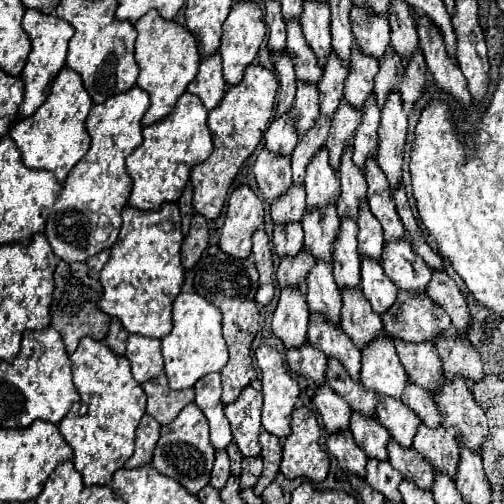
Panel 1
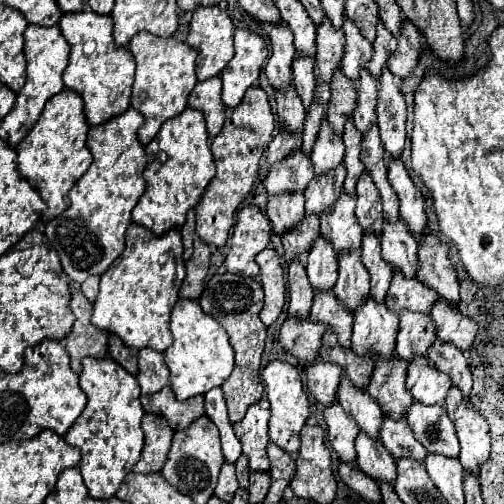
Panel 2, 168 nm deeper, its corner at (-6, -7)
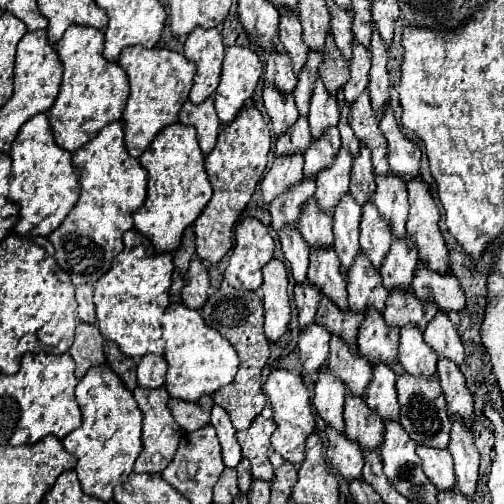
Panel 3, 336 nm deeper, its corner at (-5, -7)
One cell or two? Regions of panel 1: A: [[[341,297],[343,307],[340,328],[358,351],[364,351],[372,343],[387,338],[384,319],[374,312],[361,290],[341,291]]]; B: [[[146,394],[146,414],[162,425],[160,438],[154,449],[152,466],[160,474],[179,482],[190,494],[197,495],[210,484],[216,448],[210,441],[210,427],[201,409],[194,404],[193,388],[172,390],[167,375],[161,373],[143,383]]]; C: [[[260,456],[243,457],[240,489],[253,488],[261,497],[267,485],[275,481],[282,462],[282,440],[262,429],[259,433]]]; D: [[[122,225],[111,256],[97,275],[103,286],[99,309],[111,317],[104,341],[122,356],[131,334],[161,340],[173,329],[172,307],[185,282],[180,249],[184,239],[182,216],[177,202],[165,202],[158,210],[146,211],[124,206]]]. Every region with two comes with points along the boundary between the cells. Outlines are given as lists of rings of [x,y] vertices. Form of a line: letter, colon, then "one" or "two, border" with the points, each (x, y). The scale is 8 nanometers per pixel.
A: one
B: two, border (193, 402), (189, 402), (169, 423), (162, 425)
C: two, border (260, 456), (262, 460), (261, 473), (253, 488)
D: two, border (111, 317), (115, 316), (129, 335)

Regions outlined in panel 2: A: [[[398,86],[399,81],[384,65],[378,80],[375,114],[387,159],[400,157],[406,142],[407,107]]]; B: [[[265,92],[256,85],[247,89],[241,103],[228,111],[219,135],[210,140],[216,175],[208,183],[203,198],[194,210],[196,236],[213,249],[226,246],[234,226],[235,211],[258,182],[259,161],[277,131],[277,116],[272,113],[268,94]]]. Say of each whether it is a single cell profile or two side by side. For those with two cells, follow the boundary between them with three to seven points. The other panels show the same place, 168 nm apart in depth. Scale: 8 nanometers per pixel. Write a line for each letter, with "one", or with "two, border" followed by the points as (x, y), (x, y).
A: one
B: one

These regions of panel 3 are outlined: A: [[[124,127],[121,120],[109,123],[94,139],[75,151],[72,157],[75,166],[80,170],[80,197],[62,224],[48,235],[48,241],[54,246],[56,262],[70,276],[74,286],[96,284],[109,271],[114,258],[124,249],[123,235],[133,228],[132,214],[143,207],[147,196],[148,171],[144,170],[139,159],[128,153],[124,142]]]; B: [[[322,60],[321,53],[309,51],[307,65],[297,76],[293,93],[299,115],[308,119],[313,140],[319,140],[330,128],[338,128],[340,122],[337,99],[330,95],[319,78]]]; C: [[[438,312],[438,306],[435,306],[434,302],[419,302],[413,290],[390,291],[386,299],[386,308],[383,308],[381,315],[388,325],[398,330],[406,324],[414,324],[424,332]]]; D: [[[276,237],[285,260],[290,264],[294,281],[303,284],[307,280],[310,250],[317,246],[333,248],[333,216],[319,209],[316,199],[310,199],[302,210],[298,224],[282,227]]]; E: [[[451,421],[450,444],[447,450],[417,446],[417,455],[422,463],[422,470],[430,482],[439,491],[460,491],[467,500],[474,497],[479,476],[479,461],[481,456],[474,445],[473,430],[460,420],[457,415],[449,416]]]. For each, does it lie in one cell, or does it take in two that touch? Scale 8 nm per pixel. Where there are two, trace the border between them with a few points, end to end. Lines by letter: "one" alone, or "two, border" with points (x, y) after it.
A: one
B: two, border (319, 78), (314, 83), (310, 95), (307, 117)
C: one
D: two, border (297, 224), (298, 232), (311, 248)
E: two, border (446, 450), (450, 453), (452, 459), (456, 488)

